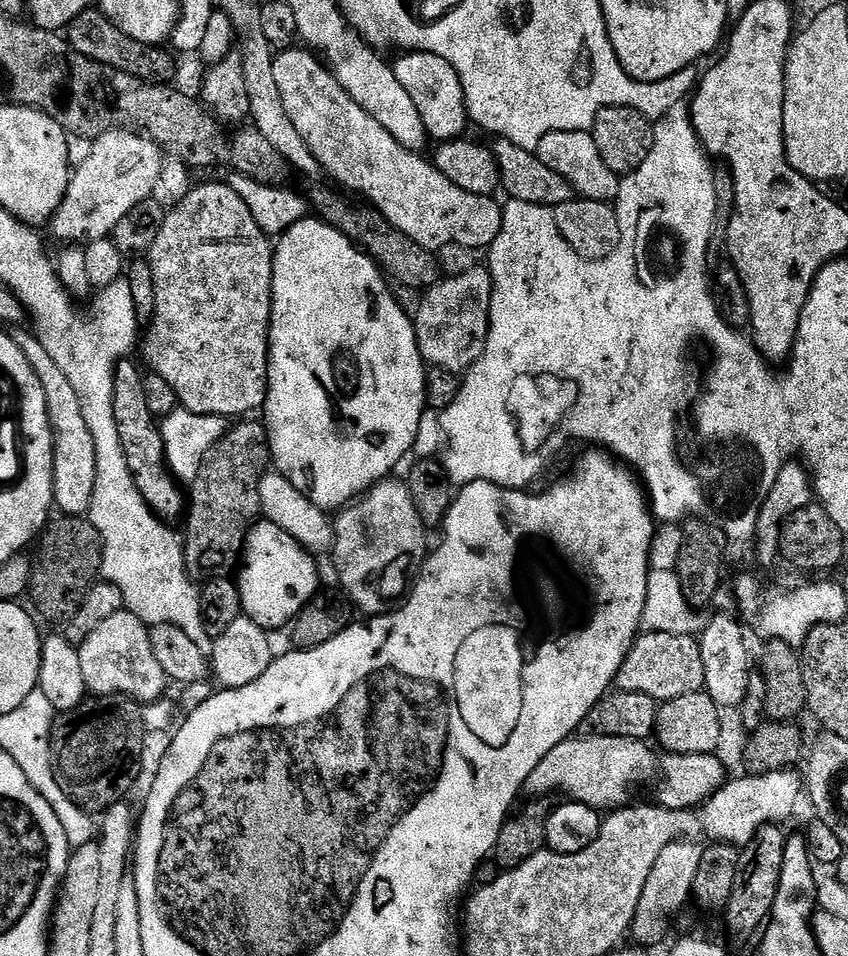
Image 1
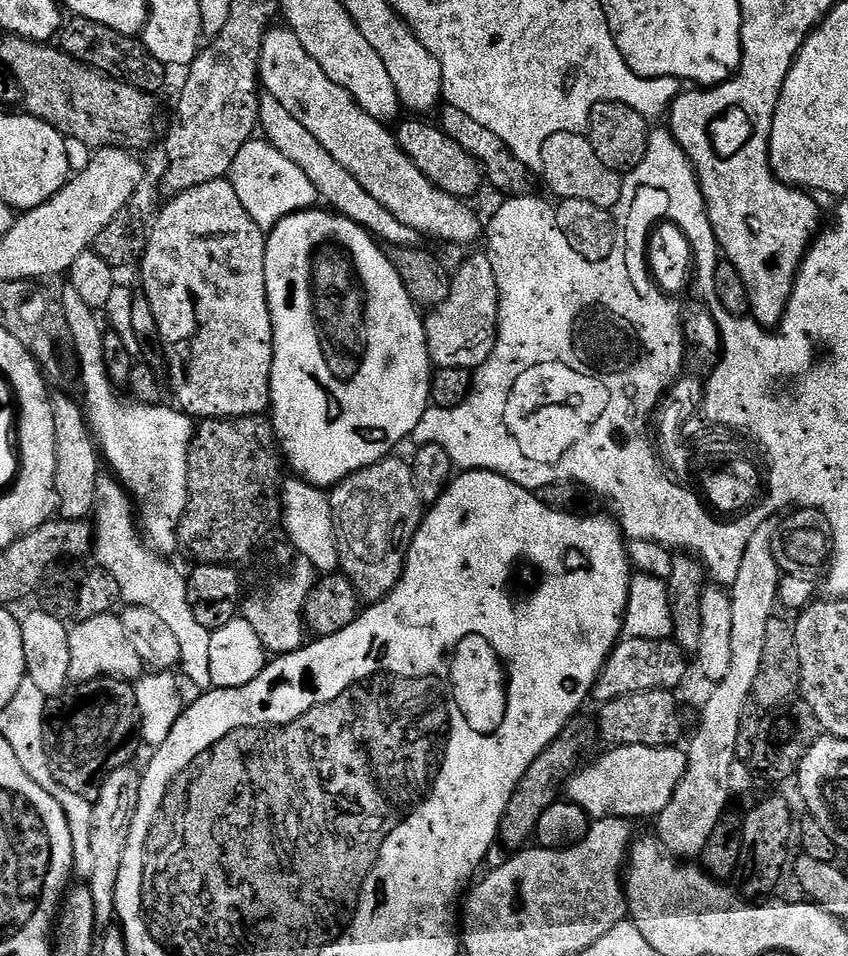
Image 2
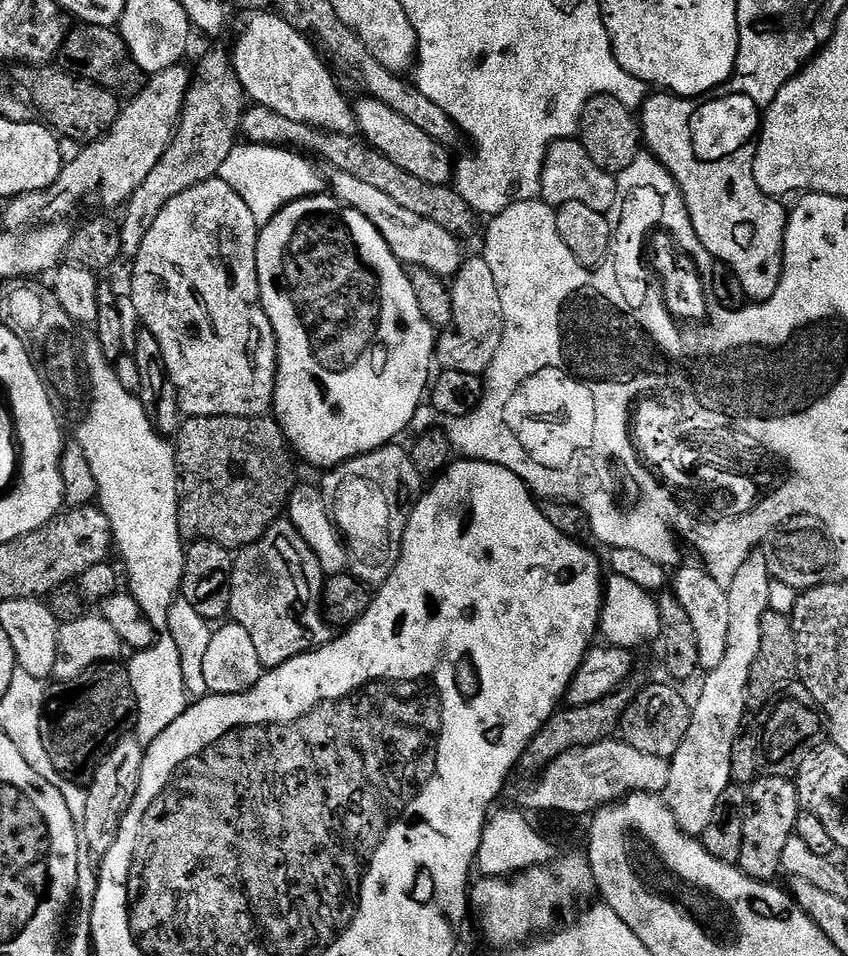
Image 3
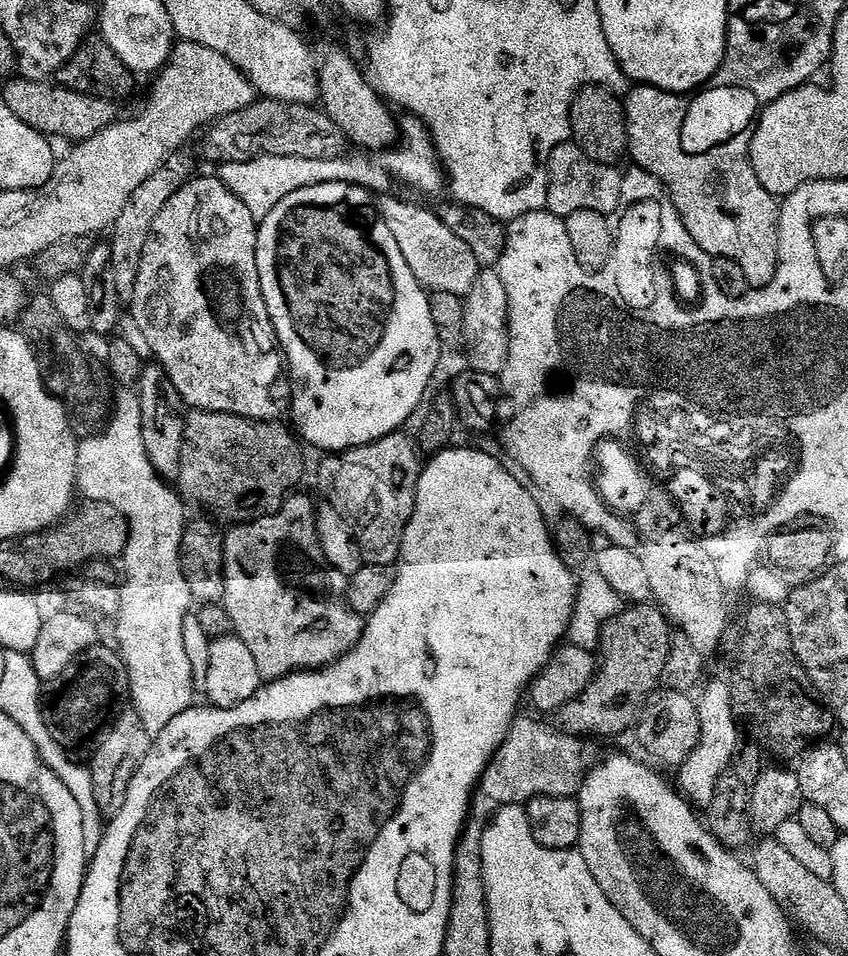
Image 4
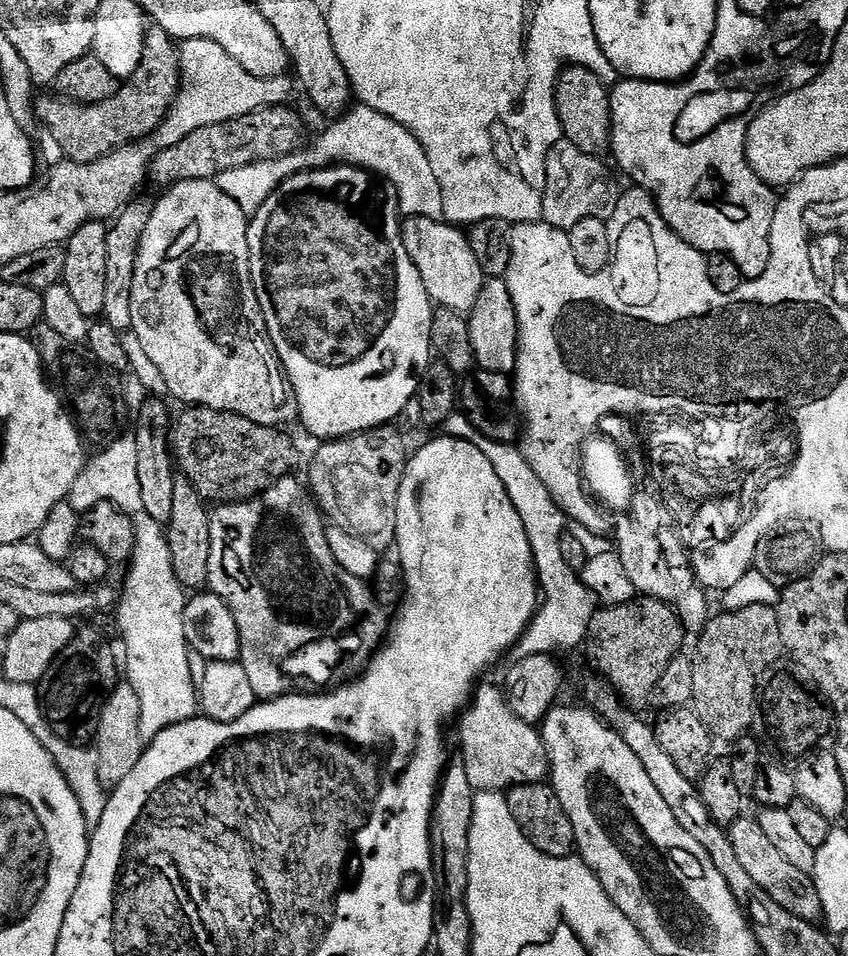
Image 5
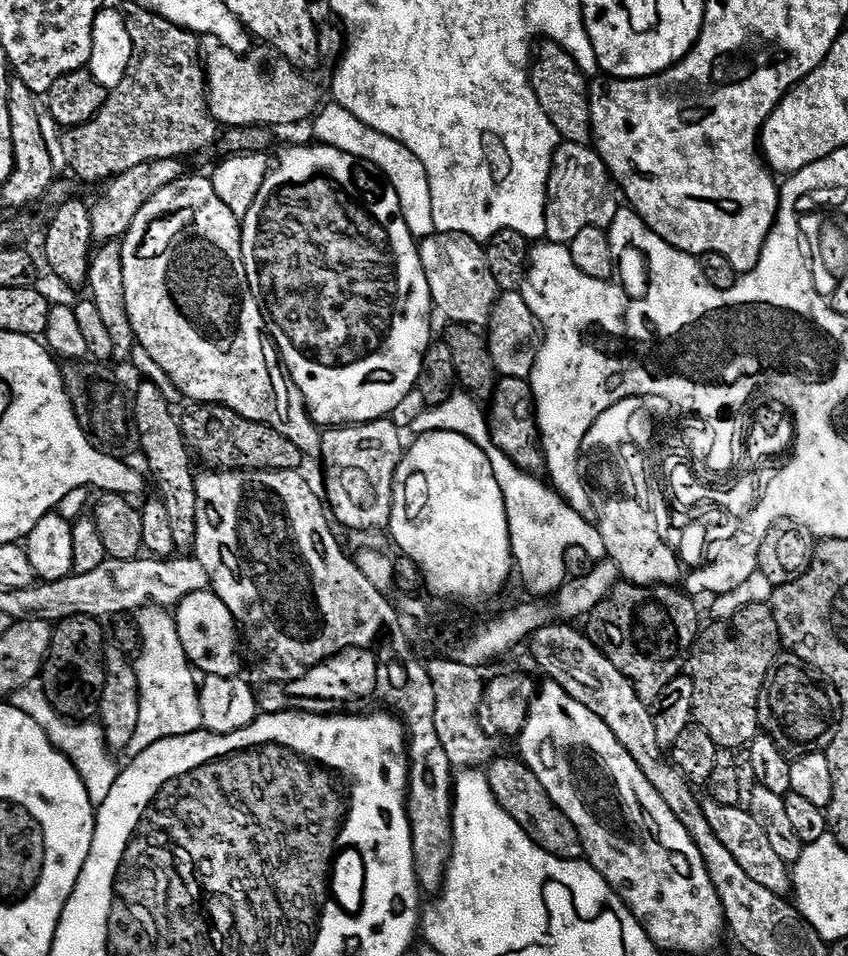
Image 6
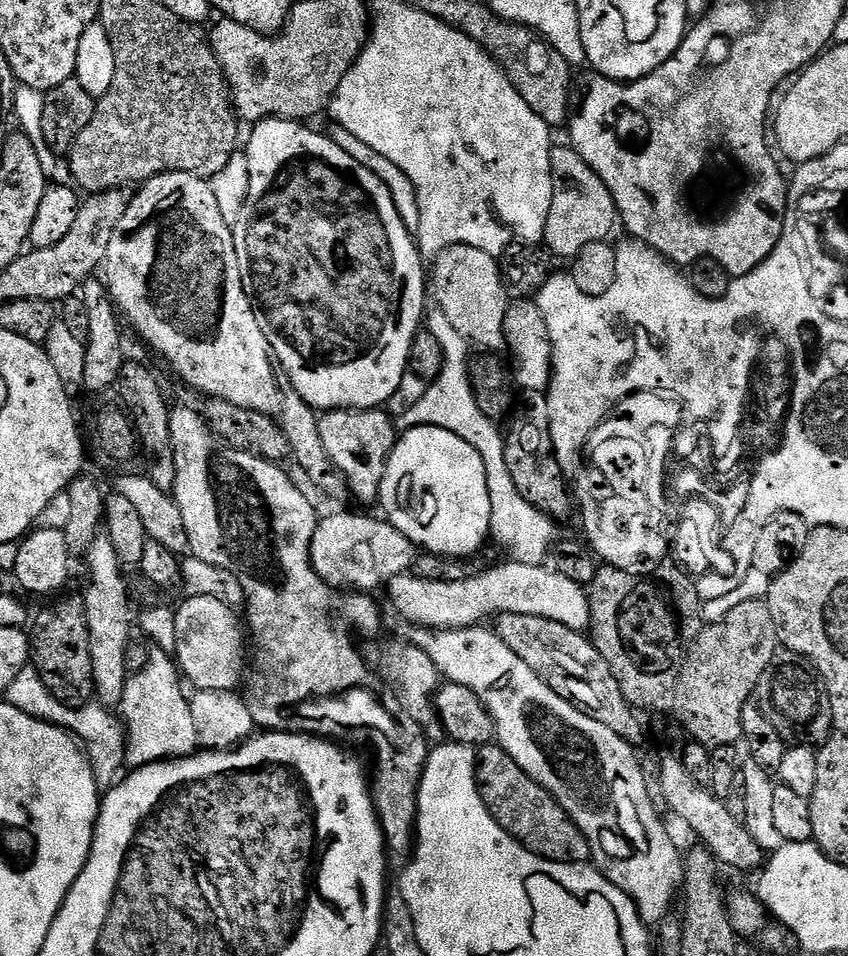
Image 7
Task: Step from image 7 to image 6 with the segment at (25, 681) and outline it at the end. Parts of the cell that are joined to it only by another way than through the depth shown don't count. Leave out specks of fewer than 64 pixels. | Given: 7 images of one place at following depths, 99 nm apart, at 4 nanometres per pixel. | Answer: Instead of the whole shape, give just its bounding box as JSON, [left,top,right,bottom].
[10,679,121,806]

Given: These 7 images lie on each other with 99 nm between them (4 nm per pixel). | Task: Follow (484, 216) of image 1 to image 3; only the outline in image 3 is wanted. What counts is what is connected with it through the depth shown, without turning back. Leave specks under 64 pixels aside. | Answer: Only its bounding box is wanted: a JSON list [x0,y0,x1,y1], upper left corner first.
[230,10,357,136]

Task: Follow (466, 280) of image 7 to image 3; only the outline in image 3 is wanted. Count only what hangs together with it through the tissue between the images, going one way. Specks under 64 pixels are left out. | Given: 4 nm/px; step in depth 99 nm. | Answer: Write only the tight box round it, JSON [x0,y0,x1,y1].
[326,168,466,278]

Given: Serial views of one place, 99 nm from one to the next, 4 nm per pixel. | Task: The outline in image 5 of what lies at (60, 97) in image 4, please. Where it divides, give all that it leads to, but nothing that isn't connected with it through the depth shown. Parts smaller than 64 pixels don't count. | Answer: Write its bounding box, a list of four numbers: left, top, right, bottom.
[35,27,180,164]

